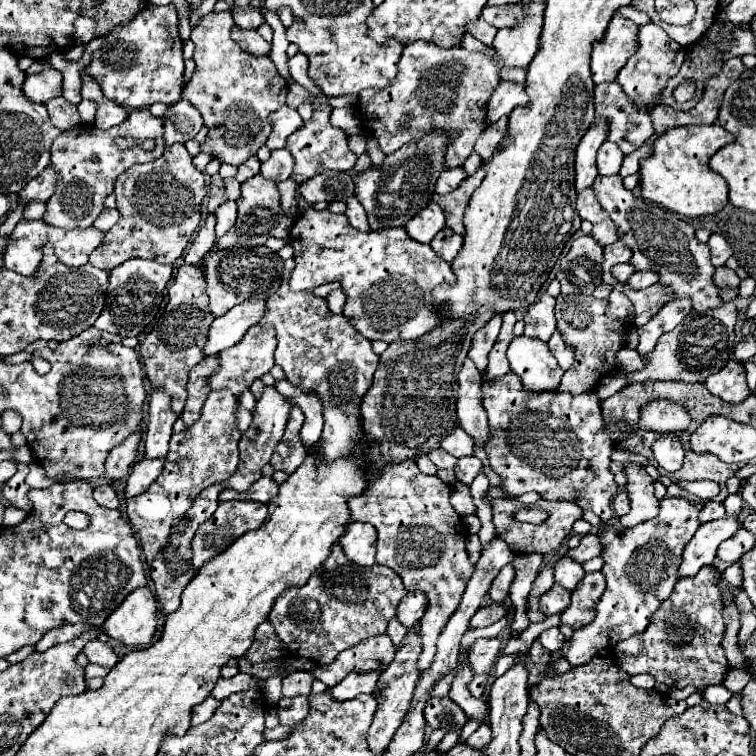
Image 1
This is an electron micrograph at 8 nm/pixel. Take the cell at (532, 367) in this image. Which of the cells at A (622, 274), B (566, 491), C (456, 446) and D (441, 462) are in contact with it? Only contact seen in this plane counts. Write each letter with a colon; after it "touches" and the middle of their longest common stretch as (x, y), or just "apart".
A: apart
B: touches (526, 391)
C: apart
D: apart

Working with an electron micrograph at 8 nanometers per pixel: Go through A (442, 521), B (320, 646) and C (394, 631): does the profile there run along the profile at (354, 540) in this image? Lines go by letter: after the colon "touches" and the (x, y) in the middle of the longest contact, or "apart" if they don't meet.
A: touches (376, 534)
B: touches (352, 560)
C: apart

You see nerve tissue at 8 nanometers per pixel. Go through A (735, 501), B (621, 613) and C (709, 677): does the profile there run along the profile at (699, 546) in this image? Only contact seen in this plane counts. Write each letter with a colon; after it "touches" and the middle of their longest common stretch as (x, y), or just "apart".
A: touches (733, 516)
B: touches (682, 550)
C: touches (697, 573)

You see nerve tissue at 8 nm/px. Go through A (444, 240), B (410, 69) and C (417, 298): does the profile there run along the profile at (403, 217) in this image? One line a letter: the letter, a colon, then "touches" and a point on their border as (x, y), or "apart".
A: apart
B: touches (421, 137)
C: touches (386, 228)

